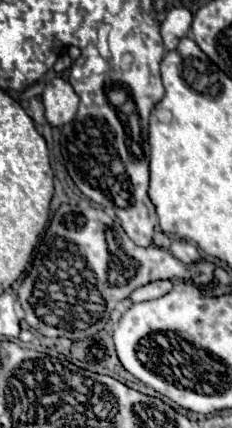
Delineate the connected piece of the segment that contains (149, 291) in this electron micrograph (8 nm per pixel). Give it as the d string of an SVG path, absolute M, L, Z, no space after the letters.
M162 279L162 281L152 281L152 283L146 283L146 285L138 287L138 289L134 289L134 291L130 293L130 299L132 299L132 303L140 303L140 301L144 301L144 299L156 299L156 297L168 293L170 289L172 289L172 283L166 281L166 279Z

